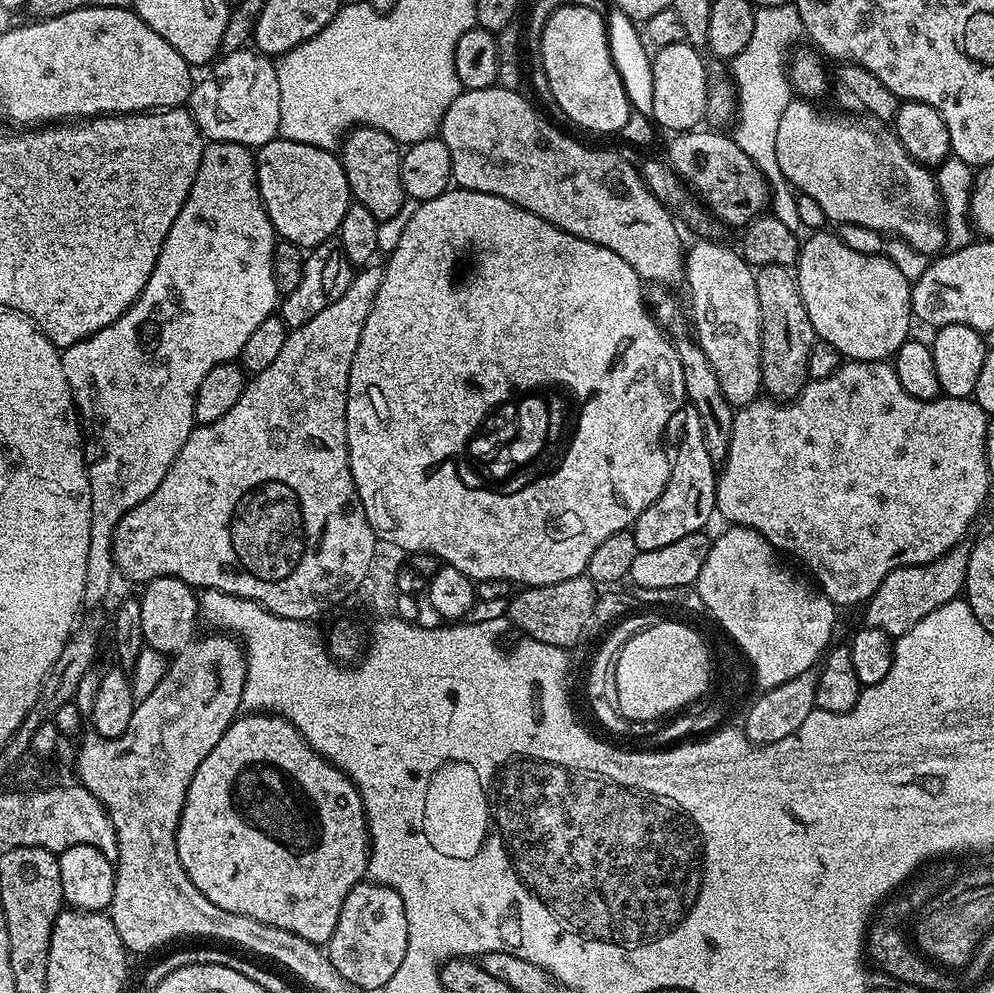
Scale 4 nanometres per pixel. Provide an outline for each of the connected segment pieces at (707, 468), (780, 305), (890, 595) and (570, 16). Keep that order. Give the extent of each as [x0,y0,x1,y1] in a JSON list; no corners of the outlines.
[[630,406,717,552],[755,264,818,402],[863,546,968,638],[538,6,630,133]]

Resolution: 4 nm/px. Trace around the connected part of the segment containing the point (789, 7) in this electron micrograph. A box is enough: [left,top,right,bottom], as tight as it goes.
[730,2,803,233]

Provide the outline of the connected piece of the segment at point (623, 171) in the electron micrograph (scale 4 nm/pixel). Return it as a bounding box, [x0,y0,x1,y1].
[438,86,686,286]

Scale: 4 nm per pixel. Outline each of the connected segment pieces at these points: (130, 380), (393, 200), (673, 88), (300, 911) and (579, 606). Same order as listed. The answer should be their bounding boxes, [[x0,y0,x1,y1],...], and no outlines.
[[60,143,278,605],[338,126,406,222],[651,42,710,133],[176,712,370,946],[507,575,597,650]]

